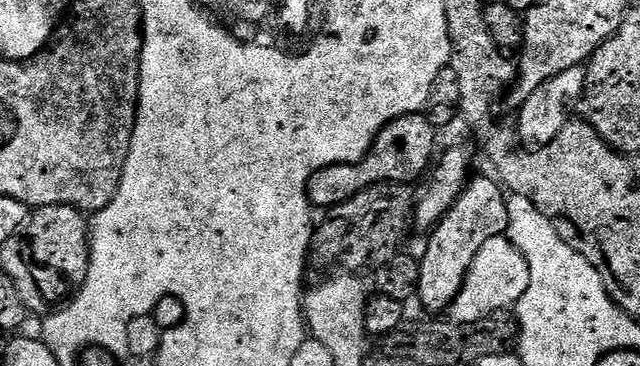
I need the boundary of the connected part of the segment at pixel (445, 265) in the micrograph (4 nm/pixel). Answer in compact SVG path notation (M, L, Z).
M481 176L470 179L461 196L451 206L440 224L428 233L425 256L420 257L419 286L416 299L426 308L426 313L441 314L450 308L471 270L471 262L491 238L504 236L508 230L508 202L502 185L496 179Z

